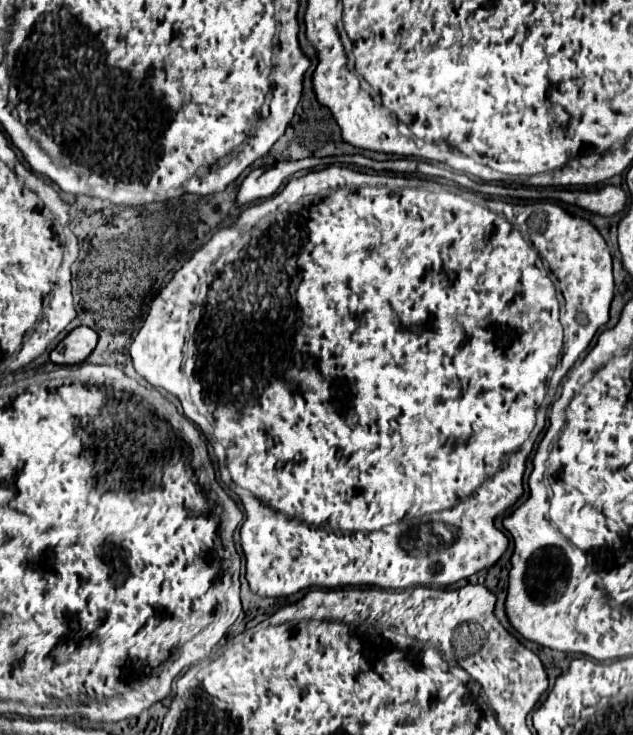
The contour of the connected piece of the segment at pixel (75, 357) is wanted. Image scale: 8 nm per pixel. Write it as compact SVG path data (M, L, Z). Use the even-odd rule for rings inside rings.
M88 326L74 328L50 354L54 364L82 364L96 348L96 332Z

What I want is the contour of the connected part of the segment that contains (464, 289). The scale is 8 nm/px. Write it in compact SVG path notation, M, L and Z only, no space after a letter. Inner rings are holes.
M328 166L328 168L316 170L316 172L308 172L306 176L292 178L284 186L282 192L278 192L278 194L274 194L270 198L264 198L260 202L254 202L254 204L246 206L236 216L236 220L232 224L220 228L210 238L210 242L204 244L174 274L174 278L152 300L150 312L148 312L148 316L144 320L144 326L140 328L140 332L136 334L136 338L134 338L132 346L130 346L130 356L132 356L134 368L136 368L136 372L142 378L146 378L146 382L150 382L152 386L164 388L166 392L174 394L180 400L180 404L184 408L184 414L202 430L204 436L212 438L212 426L214 426L214 436L218 440L208 440L208 442L212 444L214 452L218 454L220 470L222 470L222 480L226 484L232 484L234 482L236 494L240 496L242 506L244 506L244 512L246 512L246 520L244 520L244 524L240 528L240 544L242 544L244 558L246 558L246 580L248 580L250 590L254 594L260 594L260 596L290 596L290 594L294 594L294 592L298 592L302 588L312 588L312 586L318 586L318 588L376 586L376 588L384 588L384 590L404 590L404 588L410 588L410 586L434 586L434 584L436 586L450 586L450 584L454 584L458 580L466 580L466 578L474 576L476 572L494 566L500 560L500 556L506 552L506 548L508 548L508 538L504 536L504 532L500 532L494 526L494 520L496 520L498 514L504 514L508 508L512 508L520 500L520 496L522 496L522 476L524 476L524 470L526 470L526 460L530 452L532 452L535 443L531 438L526 440L526 436L530 436L530 432L534 428L536 410L538 410L538 406L542 404L542 400L544 400L544 396L548 392L548 382L550 382L550 378L552 378L554 372L568 372L574 366L580 358L580 354L584 350L588 350L588 346L590 346L594 334L598 332L598 328L602 328L608 322L608 318L610 318L608 316L608 310L610 310L610 302L612 302L612 296L614 296L612 256L610 256L610 250L608 250L604 238L600 236L600 232L588 220L568 214L556 202L512 204L512 202L490 200L488 198L488 200L484 200L484 206L482 206L482 204L478 204L476 201L479 195L475 193L469 191L460 192L459 189L456 189L452 185L450 188L450 185L438 183L433 179L417 176L412 177L388 176L388 174L364 174L364 172L356 172L352 168L346 168L346 166ZM550 272L554 274L554 278L558 278L556 284L560 284L560 288L562 288L562 308L560 308L560 312L562 312L562 326L560 326L560 320L558 320L558 298L556 298L556 292L554 292L556 286L550 280Z

